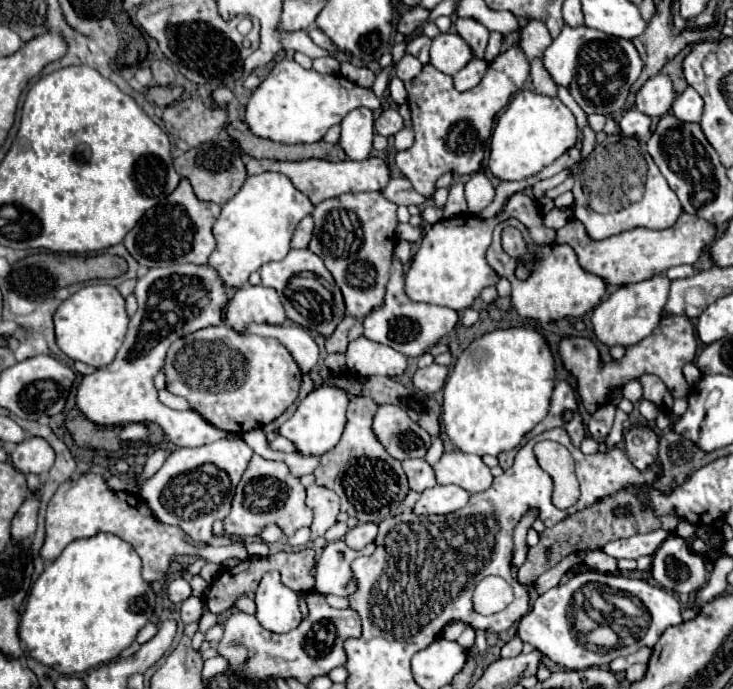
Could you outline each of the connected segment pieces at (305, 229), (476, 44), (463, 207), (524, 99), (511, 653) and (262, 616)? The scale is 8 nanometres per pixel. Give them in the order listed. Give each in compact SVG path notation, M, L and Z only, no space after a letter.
M307 215L297 227L297 231L293 235L293 241L291 241L291 247L293 249L305 249L311 241L311 235L313 235L313 217Z
M457 19L455 21L457 33L471 45L473 55L477 59L483 57L485 47L487 47L487 39L489 39L489 29L485 25L481 25L477 19Z
M455 181L449 191L449 199L443 207L443 219L453 219L457 215L467 213L467 201L465 201L465 183Z
M523 89L511 99L507 109L499 115L497 127L491 135L489 169L501 181L519 181L551 165L575 143L577 123L569 107L565 107L559 97L547 97L531 89Z
M515 635L509 643L503 645L503 649L501 649L501 657L515 657L515 655L521 653L521 649L523 649L523 641L521 641L519 635Z
M277 577L275 585L257 589L257 619L273 633L289 633L301 623L299 593L285 587Z

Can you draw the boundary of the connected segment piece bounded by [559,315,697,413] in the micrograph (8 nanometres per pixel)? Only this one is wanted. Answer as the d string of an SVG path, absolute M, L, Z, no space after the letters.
M665 315L661 321L661 327L655 329L657 333L641 339L643 343L635 343L627 347L627 353L621 361L611 361L599 365L597 359L597 347L587 337L569 337L563 339L559 345L559 353L563 359L563 365L577 377L579 395L583 399L583 405L589 413L595 413L595 409L609 401L609 391L613 387L623 387L627 381L637 379L645 373L655 373L667 389L673 393L673 397L683 397L689 393L689 385L681 373L685 363L691 363L697 353L697 341L695 341L695 329L691 319L677 317L677 315Z

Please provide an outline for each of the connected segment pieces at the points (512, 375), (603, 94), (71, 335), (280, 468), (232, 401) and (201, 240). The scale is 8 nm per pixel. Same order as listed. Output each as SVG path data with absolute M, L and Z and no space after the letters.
M509 327L509 329L495 329L491 333L485 333L483 337L475 339L457 359L445 387L443 387L443 429L445 433L449 435L451 443L461 449L463 453L475 453L475 455L499 455L501 451L509 451L509 449L515 449L521 439L547 415L549 411L549 401L551 401L551 393L553 393L553 387L555 387L555 359L553 359L553 353L551 353L551 347L547 343L547 339L535 331L535 329L527 329L527 327Z
M563 25L559 37L553 39L553 43L545 51L545 69L551 73L557 85L569 89L569 93L587 115L601 113L609 117L615 111L623 109L631 85L641 75L641 67L643 63L639 51L631 41L607 35L585 25Z
M96 282L84 285L67 301L63 301L53 321L57 345L65 355L69 355L73 361L83 361L93 367L105 367L115 359L119 347L123 345L129 315L125 309L125 299L117 291L117 287L106 282Z
M253 455L243 473L243 479L237 485L231 513L223 523L227 535L243 539L257 537L271 523L281 527L285 537L291 537L297 529L311 525L311 509L305 505L305 487L301 485L299 477L291 475L283 461L269 461Z
M227 325L177 339L167 353L165 377L167 391L185 397L193 411L227 433L247 433L271 423L297 399L301 387L301 369L287 347L273 337L237 333Z
M181 179L177 189L165 199L165 203L151 207L139 223L125 235L123 245L145 267L167 267L175 263L207 263L215 249L215 237L211 233L213 223L221 213L221 205L201 201L191 189L189 179Z

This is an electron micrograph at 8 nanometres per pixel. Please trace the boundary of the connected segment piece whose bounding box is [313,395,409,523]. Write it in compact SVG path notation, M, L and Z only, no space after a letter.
M359 395L357 399L353 399L347 409L347 425L341 441L321 457L321 465L313 471L317 477L317 485L337 491L337 495L343 499L343 511L363 523L383 521L391 515L393 507L397 507L409 493L409 483L401 469L401 461L393 459L383 449L371 429L377 407L379 405L371 397Z

